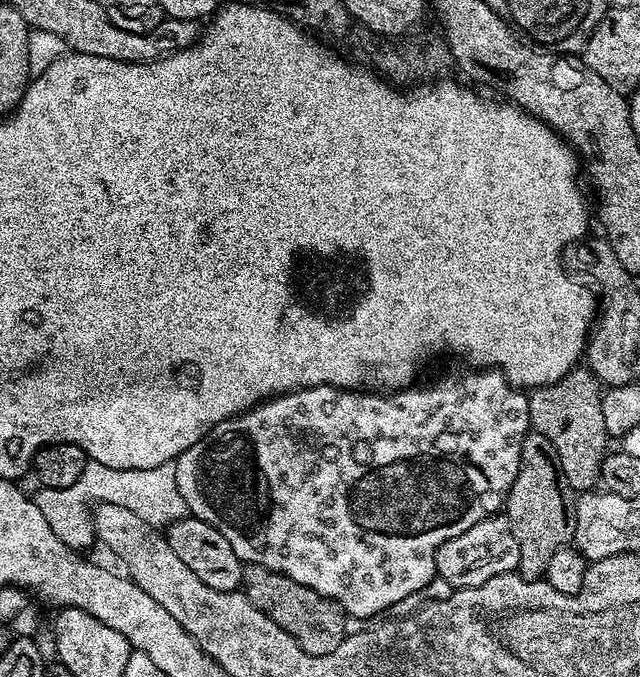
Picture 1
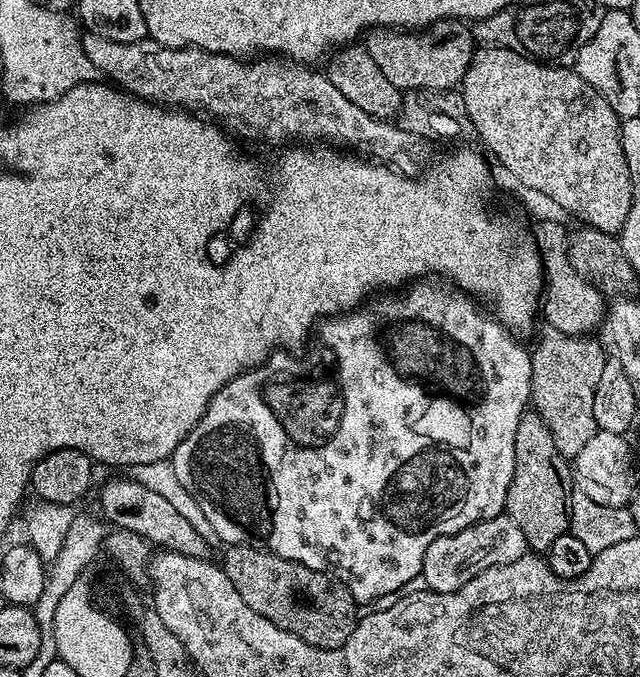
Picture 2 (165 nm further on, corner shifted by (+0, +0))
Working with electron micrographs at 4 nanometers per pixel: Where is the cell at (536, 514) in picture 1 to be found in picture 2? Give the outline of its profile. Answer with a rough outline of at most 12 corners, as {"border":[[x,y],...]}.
{"border":[[525,410],[504,512],[533,553],[569,531],[573,469]]}

